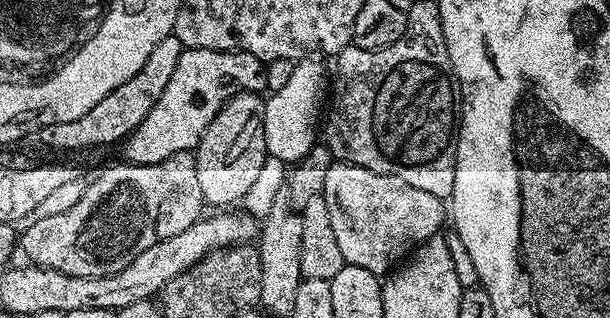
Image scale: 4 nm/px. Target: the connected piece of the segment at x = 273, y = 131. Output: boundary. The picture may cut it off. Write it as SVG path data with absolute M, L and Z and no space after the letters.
M313 57L294 62L287 85L265 99L265 150L287 165L298 163L319 139L319 120L323 115L321 94L327 91L327 75L325 79L325 71L317 63L320 62Z

